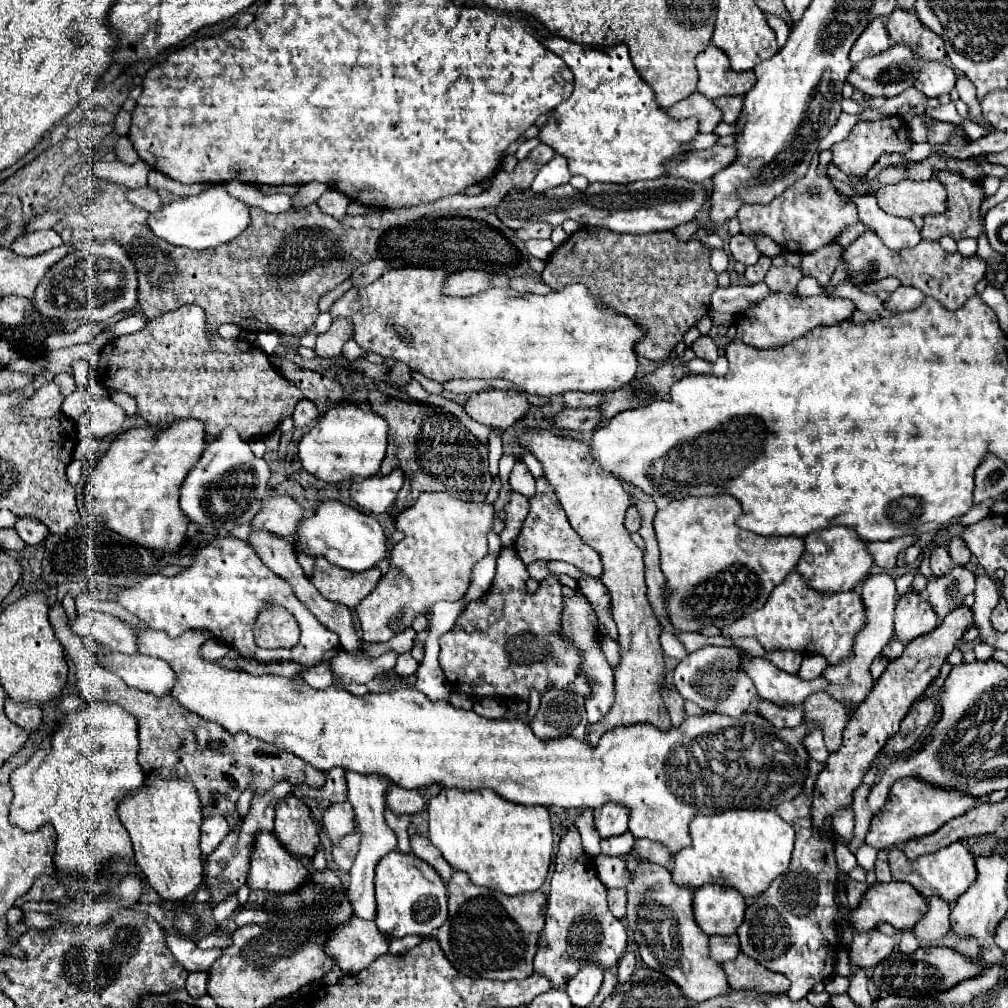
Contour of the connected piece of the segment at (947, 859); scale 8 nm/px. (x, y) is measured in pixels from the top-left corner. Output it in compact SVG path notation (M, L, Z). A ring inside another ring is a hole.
M962 841L952 843L946 849L940 849L932 855L924 855L918 857L914 861L906 859L906 857L890 857L890 869L892 869L892 877L896 881L906 881L912 887L916 887L926 899L930 899L932 895L940 895L944 897L948 903L954 903L976 879L976 865L974 865L974 855L968 851L968 847Z

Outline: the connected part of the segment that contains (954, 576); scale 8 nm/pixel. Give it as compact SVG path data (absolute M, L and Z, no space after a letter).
M954 567L948 575L932 577L926 591L938 619L944 619L950 611L962 605L964 597L975 591L975 576L966 567Z

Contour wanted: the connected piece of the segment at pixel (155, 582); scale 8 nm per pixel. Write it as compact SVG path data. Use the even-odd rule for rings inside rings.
M216 537L206 547L198 549L192 563L178 575L168 579L142 579L130 589L114 589L114 601L120 603L128 613L144 621L150 629L164 631L170 637L178 637L188 629L208 631L220 643L238 651L244 659L260 663L320 663L324 653L336 651L340 639L336 633L326 629L302 601L296 599L290 583L270 571L248 541L238 537ZM266 602L286 607L300 625L300 641L292 649L260 649L252 637L252 623L262 611Z

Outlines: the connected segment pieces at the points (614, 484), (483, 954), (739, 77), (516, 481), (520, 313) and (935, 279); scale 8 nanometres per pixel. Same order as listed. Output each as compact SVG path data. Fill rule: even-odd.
M528 429L518 437L522 449L536 455L544 467L544 477L554 487L572 529L580 539L592 547L602 561L600 581L608 587L612 597L612 615L618 625L618 647L620 661L614 669L616 675L616 701L604 719L590 725L588 741L594 745L602 733L616 725L632 723L652 723L658 729L670 727L668 711L660 699L660 683L664 683L664 659L658 635L662 631L652 607L646 599L644 583L644 563L642 551L632 543L628 529L624 527L626 509L630 507L630 495L624 491L620 479L598 471L584 463L586 443L578 439L568 439L554 435L550 429Z
M452 871L450 883L448 883L448 905L450 905L450 915L448 921L436 931L436 939L450 959L454 967L474 979L500 979L500 981L510 981L510 979L526 979L530 977L532 971L532 959L538 949L538 935L544 927L544 917L546 917L546 903L548 897L544 895L542 889L526 893L526 895L502 895L500 891L488 889L474 885L470 877L464 871Z
M708 45L696 57L696 69L700 75L698 91L708 99L718 99L722 95L744 95L756 83L754 71L734 71L728 63L728 55L714 45Z
M518 461L518 463L514 465L514 469L512 469L508 481L510 481L510 485L512 485L512 491L524 495L526 499L532 499L532 497L536 495L536 481L534 481L532 473L528 471L528 467L526 467L522 461Z
M400 267L400 269L388 269L380 279L376 279L374 283L366 285L366 287L352 287L350 291L346 291L330 309L332 319L348 319L352 323L352 331L354 331L354 339L356 343L364 349L364 351L374 351L378 355L382 355L384 359L398 359L406 365L410 365L412 371L422 373L428 379L446 383L446 381L454 381L454 379L506 379L518 387L522 387L524 391L532 393L532 395L542 395L542 397L552 397L552 395L564 395L566 391L612 391L622 387L624 383L632 381L636 375L636 353L634 353L634 343L638 339L642 339L642 329L636 327L636 323L632 323L630 319L608 311L606 307L602 307L598 303L598 299L594 299L586 287L582 287L582 283L574 283L570 287L564 287L560 291L550 291L548 295L534 295L534 293L526 293L520 295L512 289L498 289L492 287L484 293L472 295L472 297L448 297L442 289L446 287L446 279L448 279L448 271L444 269L430 269L430 267Z
M874 231L862 233L848 249L844 249L842 259L850 265L850 281L856 285L878 281L884 277L896 277L902 285L920 289L924 295L936 297L946 309L954 311L964 307L964 303L978 295L976 283L984 277L986 263L978 257L962 257L960 253L948 253L938 241L920 241L916 247L908 249L888 249Z

